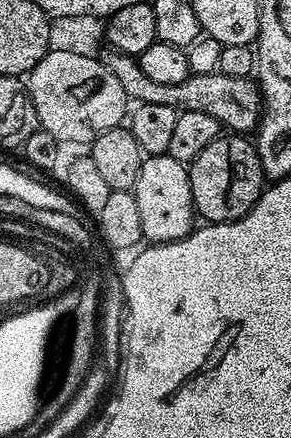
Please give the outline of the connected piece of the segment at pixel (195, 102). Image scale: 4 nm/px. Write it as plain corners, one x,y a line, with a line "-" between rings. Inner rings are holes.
113,49
107,52
107,55
104,55
107,69
116,76
116,81
120,81
127,100
135,104
168,105
177,107
179,112
208,113
208,117
216,117
219,125
234,133
250,133
258,126
258,121
262,117
262,97
253,78
228,77
221,73
213,73
214,75
192,73
187,79
180,81
180,85
156,85
156,81
150,80
145,75
144,69
140,69
135,56
125,55

